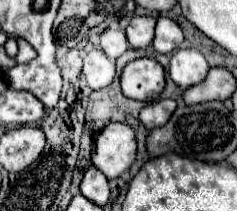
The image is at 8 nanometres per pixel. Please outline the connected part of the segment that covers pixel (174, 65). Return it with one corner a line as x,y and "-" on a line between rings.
178,50
170,58
170,78
182,90
202,82
206,78
208,70
210,70
210,66
198,50

